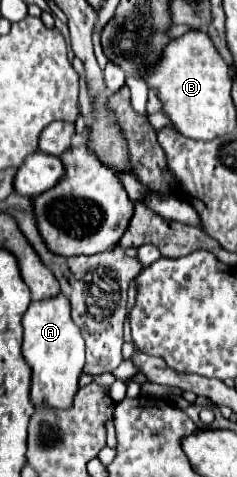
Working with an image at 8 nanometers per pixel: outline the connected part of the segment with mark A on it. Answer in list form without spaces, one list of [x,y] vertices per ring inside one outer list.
[[[57,296],[57,300],[31,304],[23,316],[23,328],[23,358],[31,368],[29,396],[33,406],[55,410],[71,408],[85,364],[85,344],[79,328],[71,320],[69,302],[63,296]]]

